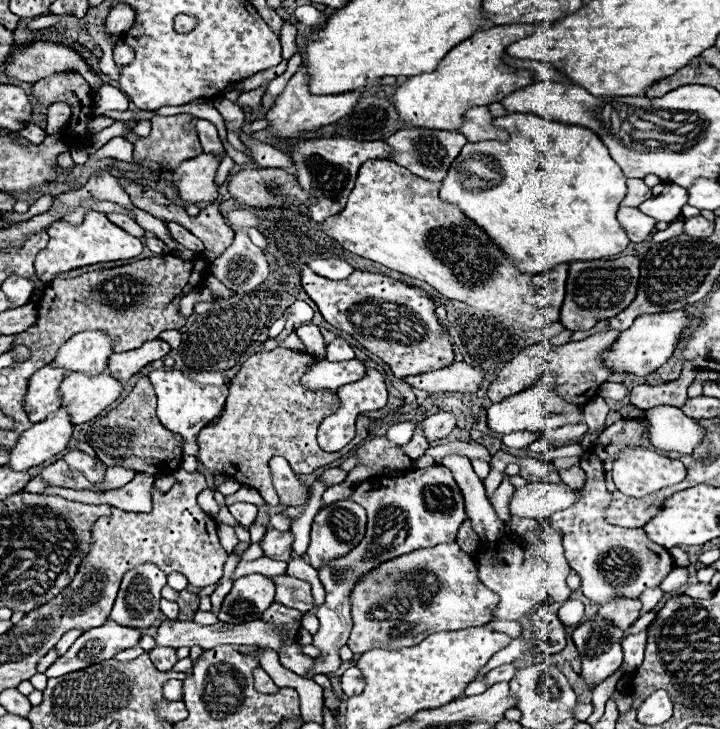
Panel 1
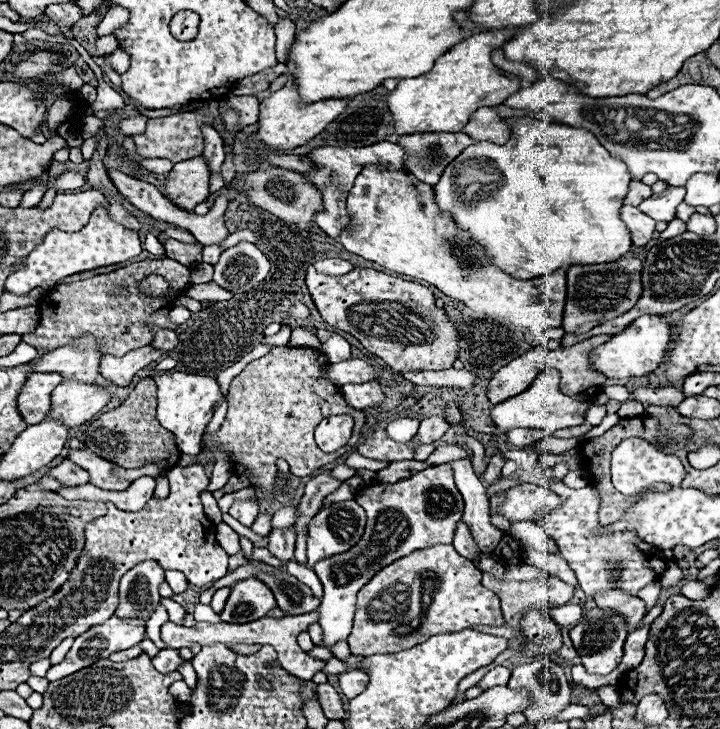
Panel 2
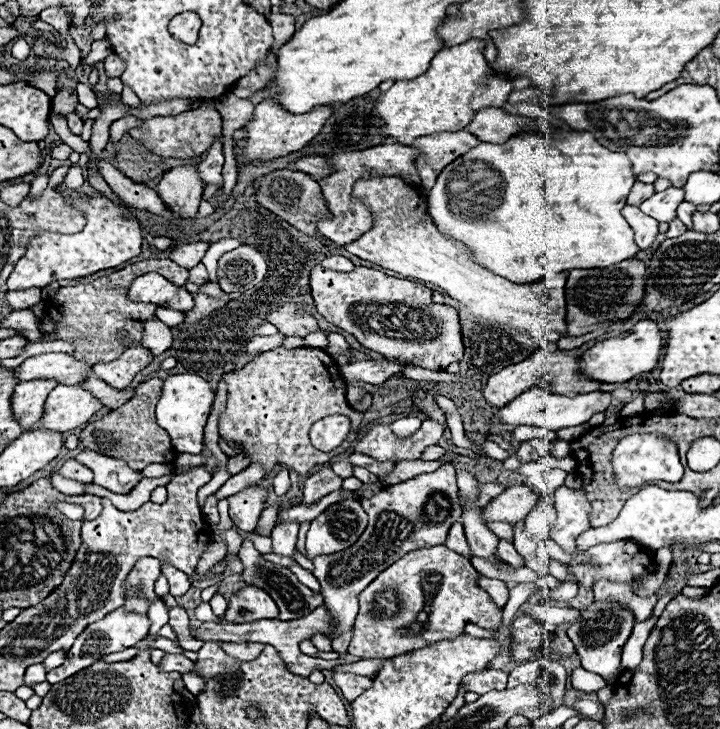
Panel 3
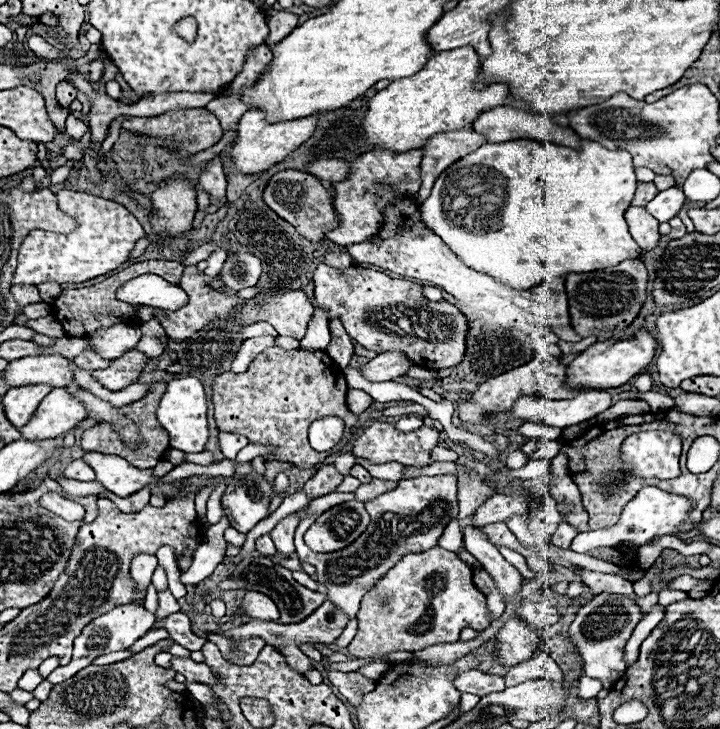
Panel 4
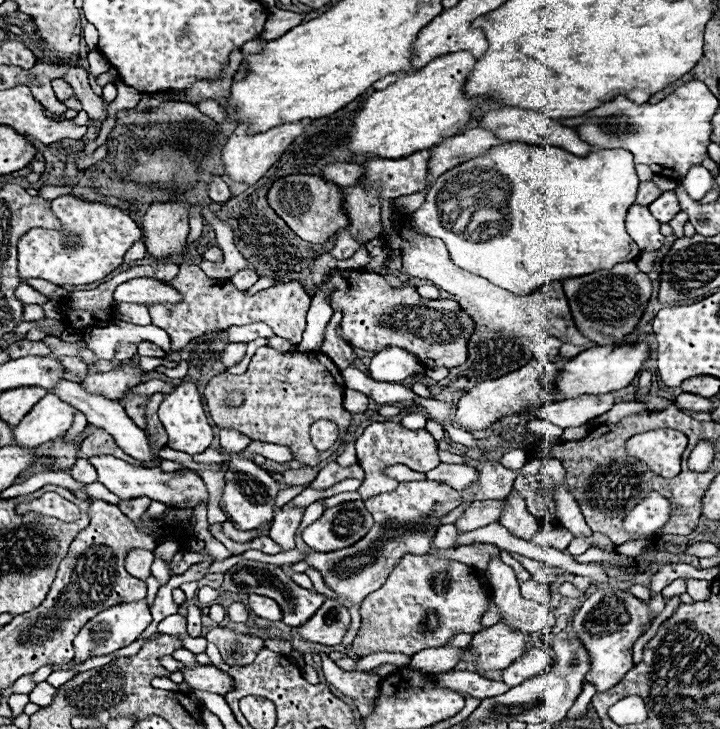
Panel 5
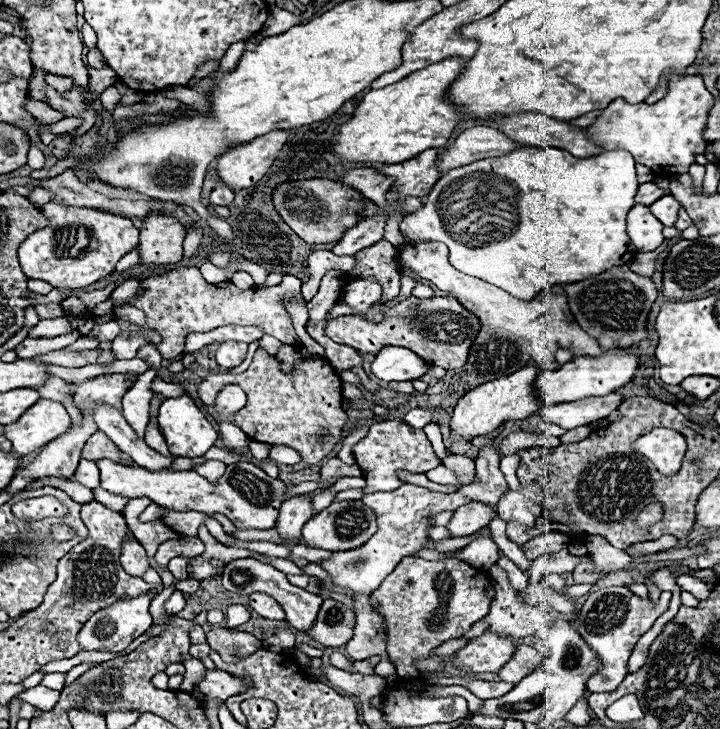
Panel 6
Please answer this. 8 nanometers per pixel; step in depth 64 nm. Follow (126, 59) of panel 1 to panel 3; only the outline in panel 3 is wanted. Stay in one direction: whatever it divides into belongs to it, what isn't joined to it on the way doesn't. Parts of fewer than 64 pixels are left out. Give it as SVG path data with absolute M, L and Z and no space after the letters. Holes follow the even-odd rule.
M110 54L104 60L104 70L106 70L106 76L108 78L118 78L124 72L124 62L116 54Z

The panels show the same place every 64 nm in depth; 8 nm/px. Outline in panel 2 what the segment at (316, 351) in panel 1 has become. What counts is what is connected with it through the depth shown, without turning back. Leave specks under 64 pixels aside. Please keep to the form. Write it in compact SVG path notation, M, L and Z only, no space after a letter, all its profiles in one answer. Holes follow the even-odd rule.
M298 328L298 330L292 330L290 346L292 348L300 348L300 346L304 346L304 348L320 348L320 340L316 338L316 334Z

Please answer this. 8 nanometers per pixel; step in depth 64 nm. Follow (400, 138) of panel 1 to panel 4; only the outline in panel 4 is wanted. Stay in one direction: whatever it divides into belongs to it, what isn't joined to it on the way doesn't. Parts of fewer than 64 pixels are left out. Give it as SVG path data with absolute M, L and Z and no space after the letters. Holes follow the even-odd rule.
M456 130L456 132L444 132L436 134L428 140L428 144L422 148L422 188L412 196L418 204L422 204L432 188L432 182L454 162L460 158L472 154L482 144L488 144L488 138L484 134L478 134L474 130Z

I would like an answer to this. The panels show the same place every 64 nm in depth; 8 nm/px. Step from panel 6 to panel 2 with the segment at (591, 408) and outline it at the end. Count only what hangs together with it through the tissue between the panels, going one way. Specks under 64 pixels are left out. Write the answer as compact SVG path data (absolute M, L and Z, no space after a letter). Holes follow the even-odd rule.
M555 369L544 370L540 378L524 392L518 394L516 398L509 398L494 406L491 410L491 417L494 424L502 430L508 432L512 428L534 428L534 430L546 430L546 432L556 432L560 428L570 428L570 426L580 426L586 420L586 412L592 406L604 406L608 404L608 396L604 393L592 395L592 398L568 398L559 390L560 374Z

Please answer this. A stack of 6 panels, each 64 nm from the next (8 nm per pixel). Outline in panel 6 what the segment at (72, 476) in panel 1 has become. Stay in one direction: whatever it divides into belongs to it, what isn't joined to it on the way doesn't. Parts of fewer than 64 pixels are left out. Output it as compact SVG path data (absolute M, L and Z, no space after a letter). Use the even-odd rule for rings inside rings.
M82 460L76 472L76 480L84 484L86 488L98 488L100 486L100 470L92 460Z

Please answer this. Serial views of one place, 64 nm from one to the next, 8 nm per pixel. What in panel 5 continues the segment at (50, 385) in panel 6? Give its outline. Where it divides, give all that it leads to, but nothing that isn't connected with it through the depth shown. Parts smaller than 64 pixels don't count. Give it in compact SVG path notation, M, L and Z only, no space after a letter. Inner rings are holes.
M60 380L54 388L48 390L48 394L56 394L56 396L60 396L64 402L68 402L68 404L72 404L74 408L78 408L80 412L84 412L90 424L94 424L96 428L106 430L106 432L116 440L116 444L118 444L126 454L130 454L132 458L136 458L138 462L142 462L142 464L146 462L148 466L160 466L162 460L156 458L156 456L152 454L152 450L150 450L150 446L148 446L146 432L142 432L142 430L140 430L140 428L126 416L122 404L112 402L112 400L108 400L108 398L92 396L92 394L88 394L86 390L82 390L80 384L74 384L74 382L68 382L68 380Z

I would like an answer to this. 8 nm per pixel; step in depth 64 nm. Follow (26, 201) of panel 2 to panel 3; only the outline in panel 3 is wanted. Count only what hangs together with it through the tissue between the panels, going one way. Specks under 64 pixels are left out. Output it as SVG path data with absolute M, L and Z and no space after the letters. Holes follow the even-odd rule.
M38 173L31 183L28 197L37 197L43 193L49 183L49 176L47 174Z

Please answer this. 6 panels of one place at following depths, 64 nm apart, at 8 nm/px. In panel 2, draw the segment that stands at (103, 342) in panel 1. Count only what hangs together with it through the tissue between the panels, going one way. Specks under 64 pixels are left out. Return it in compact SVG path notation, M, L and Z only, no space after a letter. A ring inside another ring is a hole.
M94 336L78 338L78 346L62 346L38 360L32 360L32 372L56 372L64 380L92 384L98 378L100 352Z

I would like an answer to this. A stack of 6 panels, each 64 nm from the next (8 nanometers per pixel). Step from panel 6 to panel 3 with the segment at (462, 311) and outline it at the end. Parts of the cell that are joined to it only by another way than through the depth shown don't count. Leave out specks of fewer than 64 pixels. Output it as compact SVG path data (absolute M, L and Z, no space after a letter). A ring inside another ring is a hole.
M314 266L310 278L312 278L310 280L312 296L314 296L318 312L330 324L340 326L342 330L352 334L368 350L378 352L384 358L394 358L394 360L400 360L402 364L414 364L428 370L446 370L452 362L460 362L464 354L464 342L462 342L458 312L452 306L432 302L430 288L410 280L392 278L380 270L364 268L364 266L356 266L352 272L334 272L322 266Z

